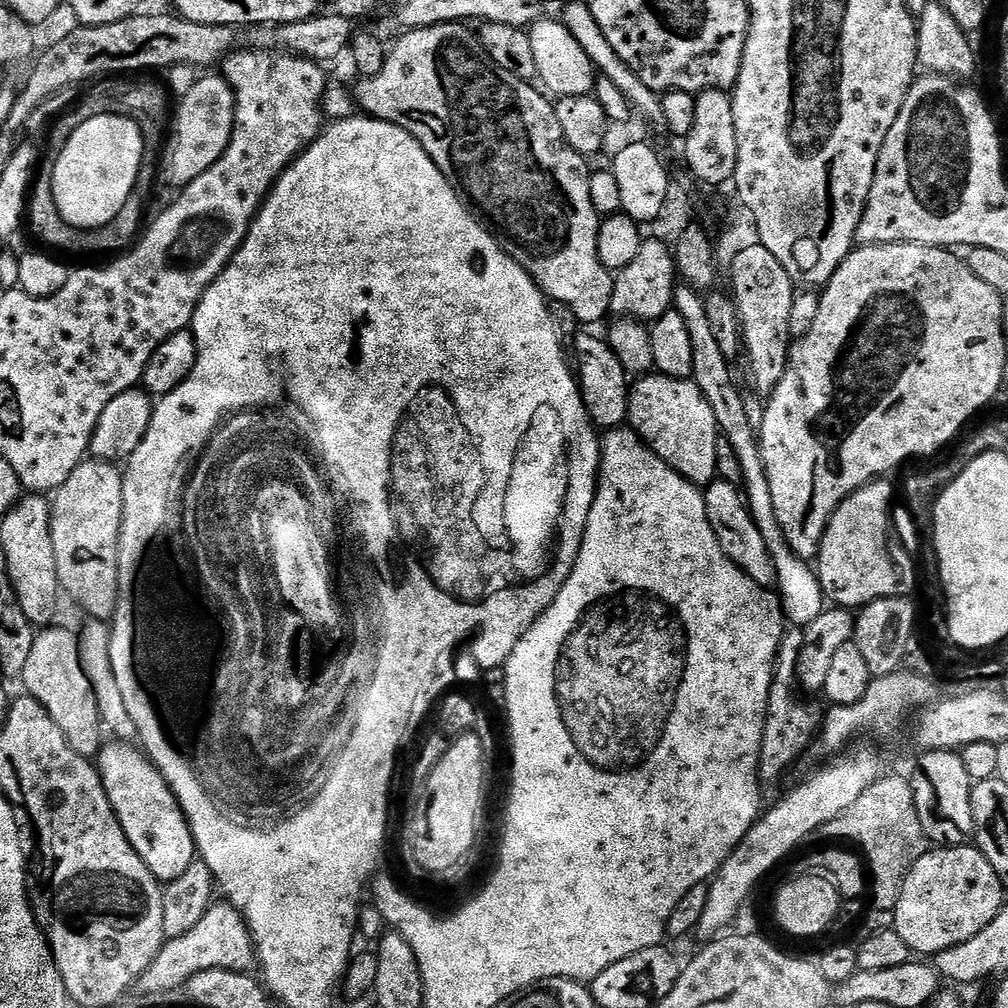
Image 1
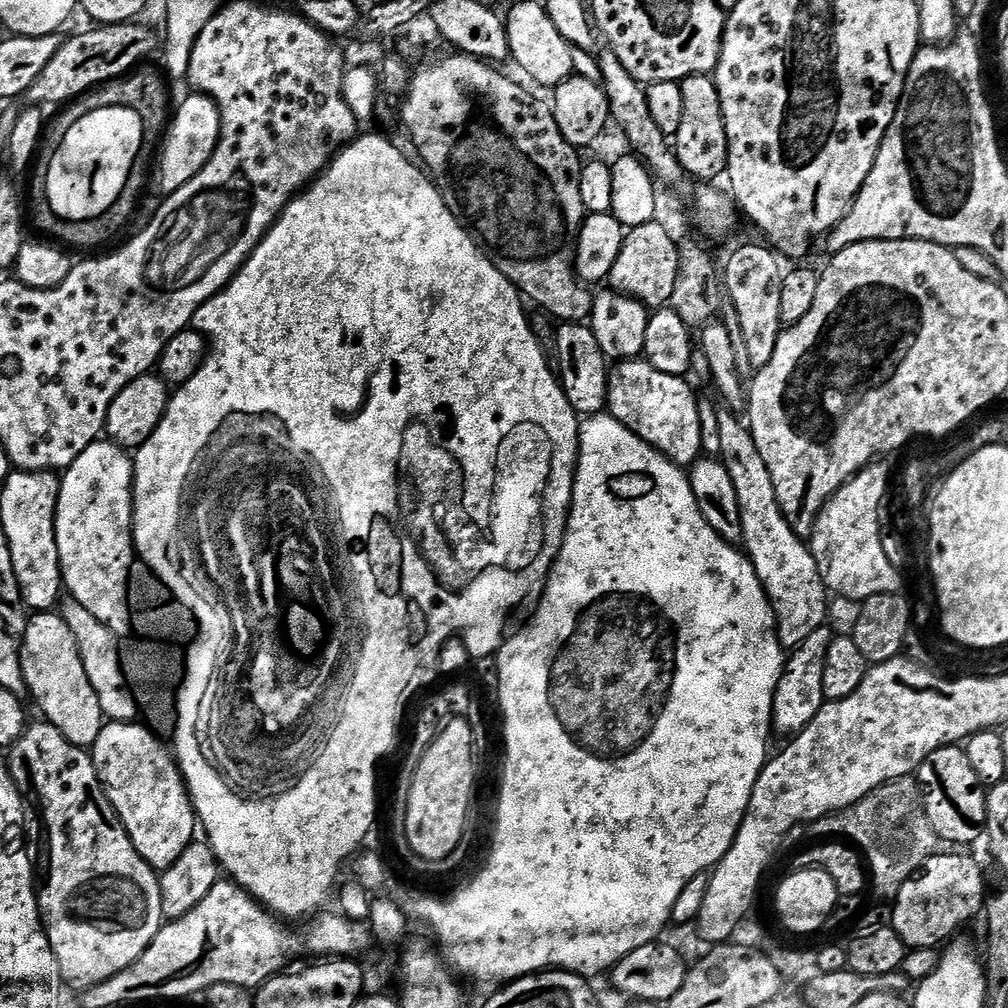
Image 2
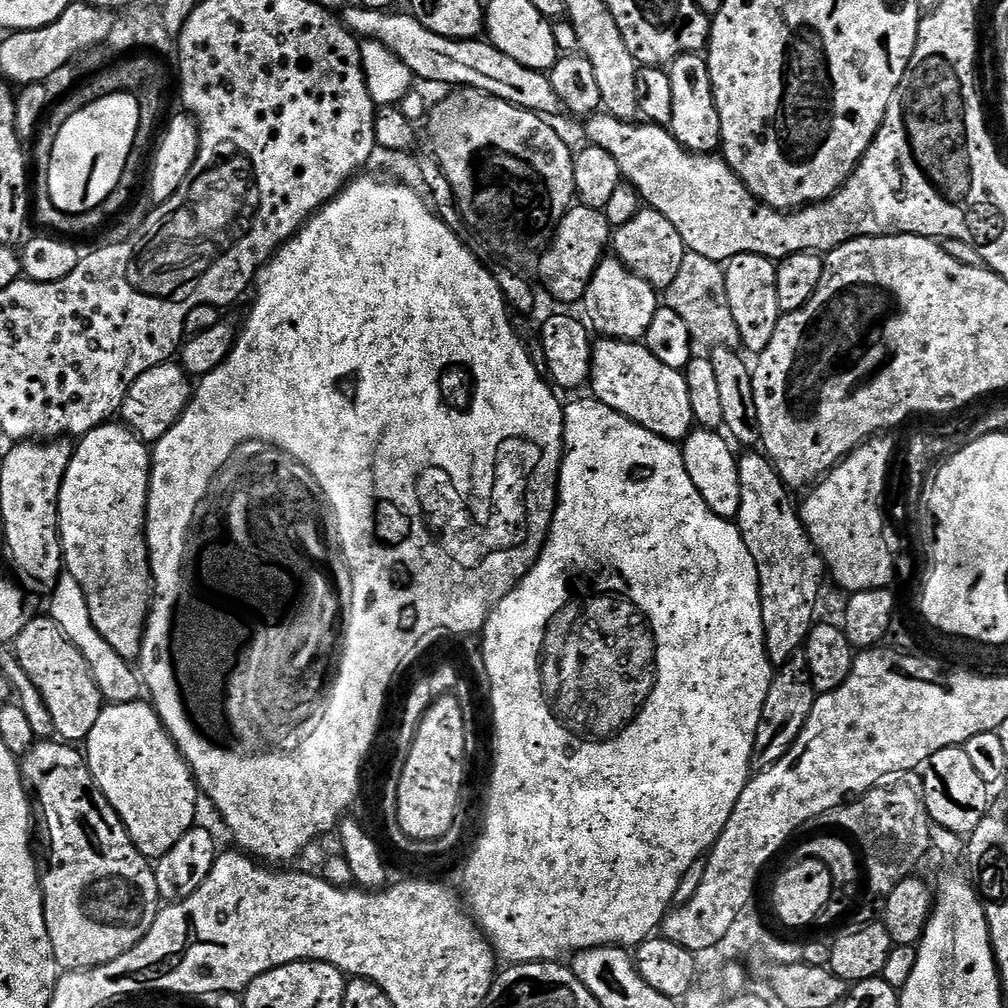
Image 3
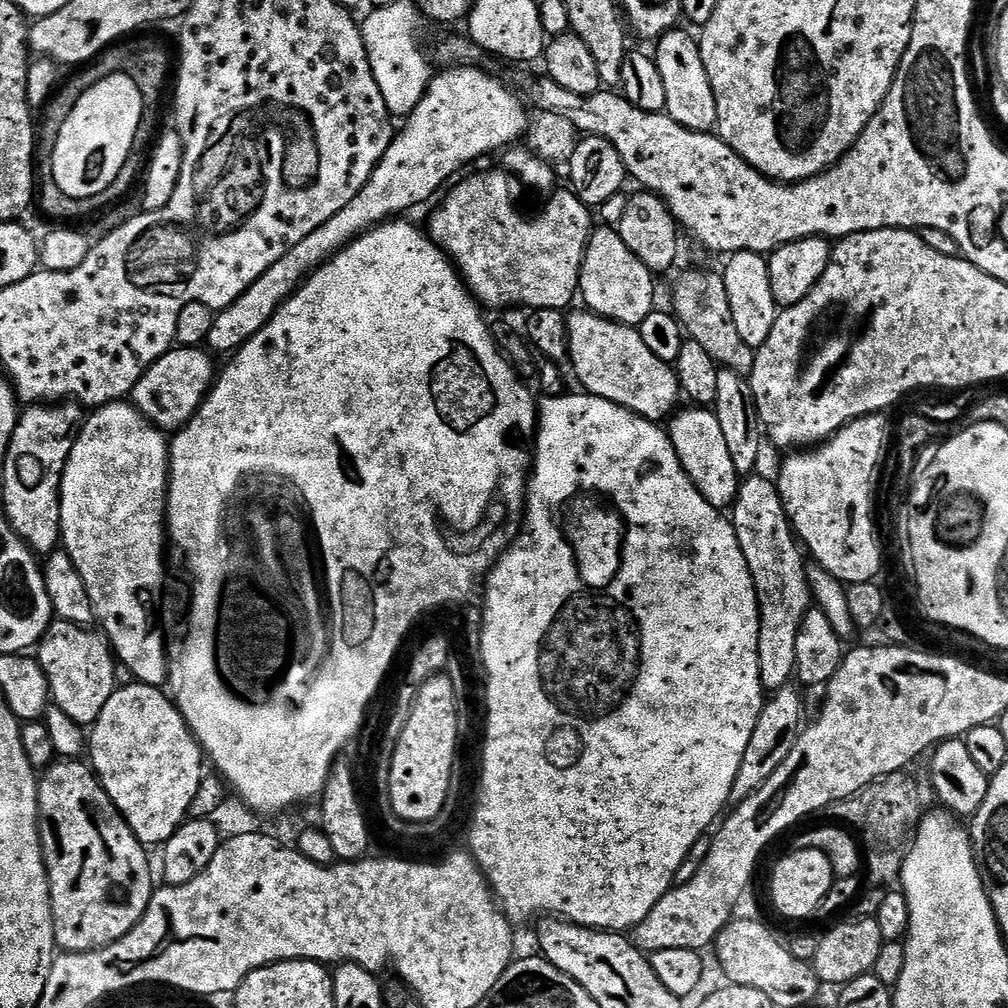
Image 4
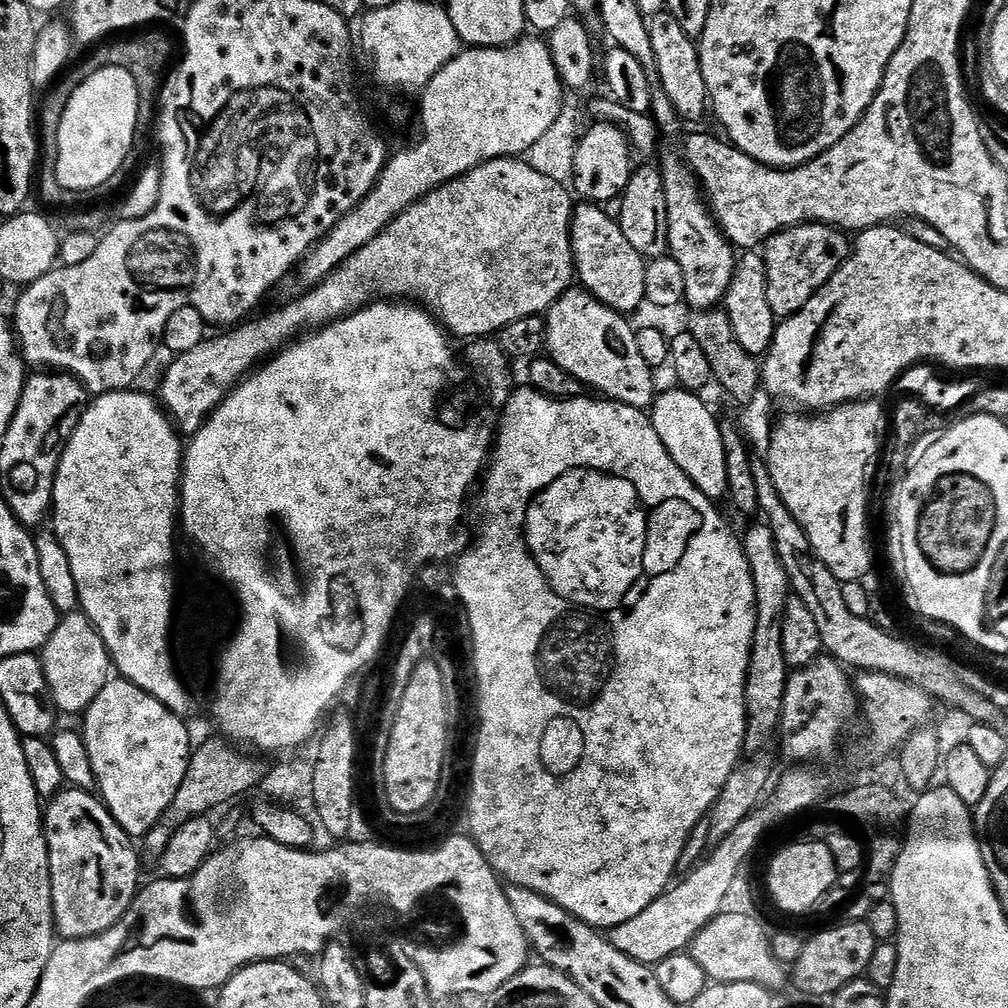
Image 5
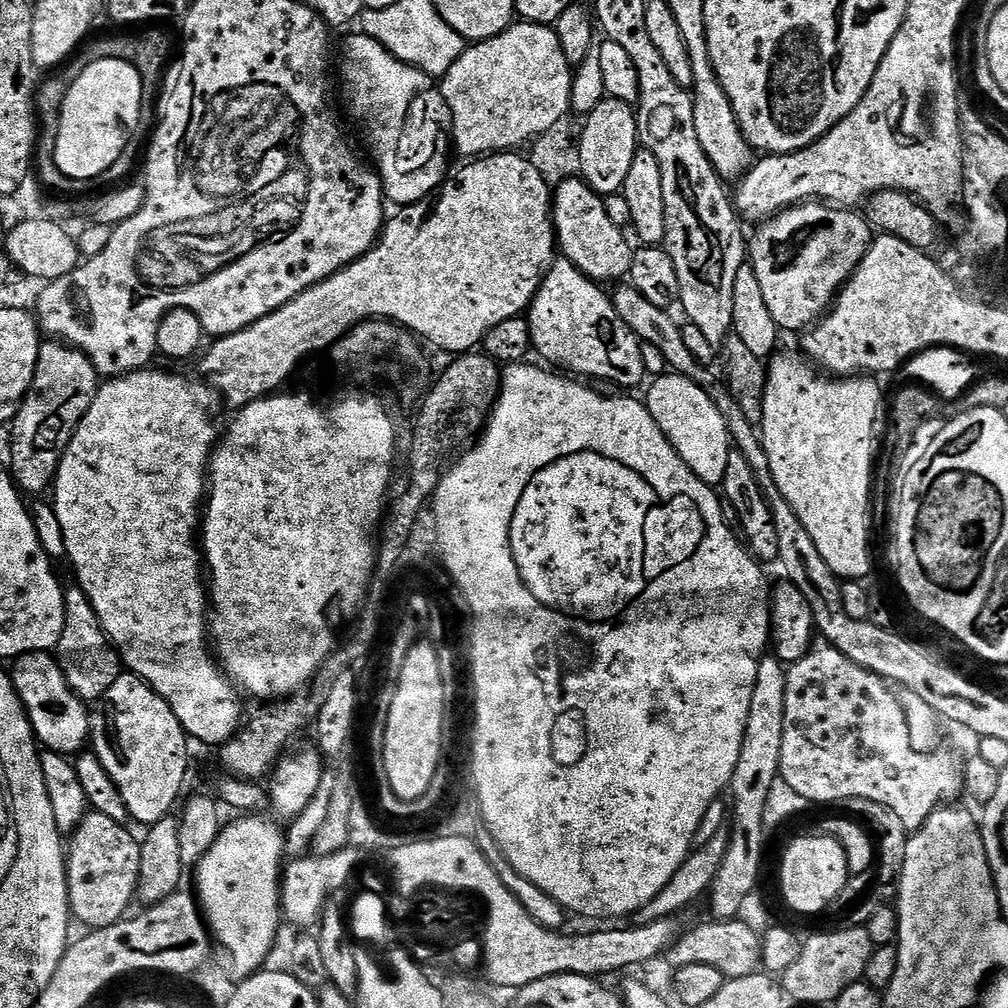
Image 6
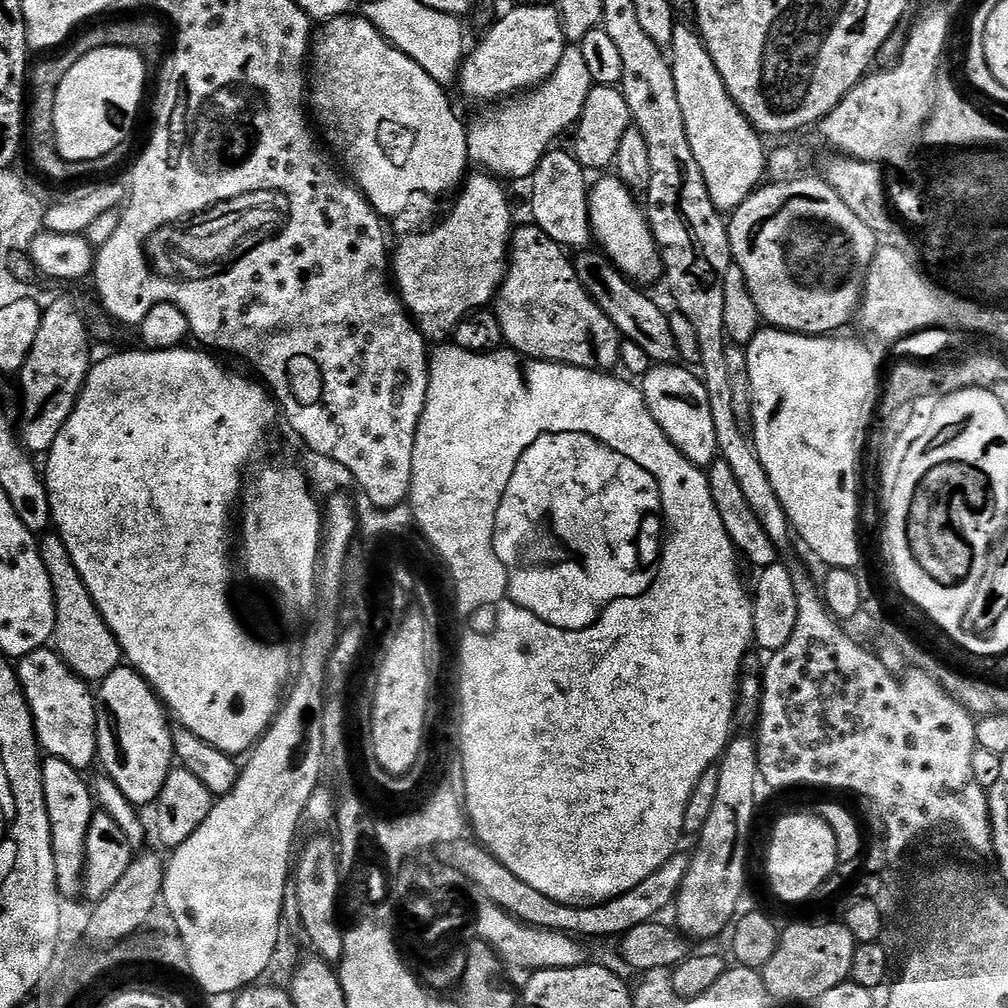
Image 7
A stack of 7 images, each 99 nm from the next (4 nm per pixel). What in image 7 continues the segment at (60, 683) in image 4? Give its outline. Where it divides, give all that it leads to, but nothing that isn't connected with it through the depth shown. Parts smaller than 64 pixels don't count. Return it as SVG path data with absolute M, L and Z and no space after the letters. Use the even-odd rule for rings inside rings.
M59 538L51 539L39 541L40 557L46 566L46 574L50 574L50 586L54 590L56 625L51 643L54 651L64 659L68 669L76 676L89 682L102 681L114 669L121 667L120 643L114 638L110 626L106 626L98 606L94 606L90 590L86 590L86 582L82 582L82 574L78 574L74 558L70 558L70 550L66 550Z

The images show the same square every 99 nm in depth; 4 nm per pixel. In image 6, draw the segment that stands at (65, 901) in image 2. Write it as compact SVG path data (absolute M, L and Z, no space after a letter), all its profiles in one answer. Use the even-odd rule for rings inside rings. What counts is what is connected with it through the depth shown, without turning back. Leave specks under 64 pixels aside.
M89 811L71 833L66 858L66 899L73 921L85 924L85 929L105 928L125 919L128 902L136 892L136 878L140 870L140 846L137 837L127 832L124 824L112 821L100 812Z

